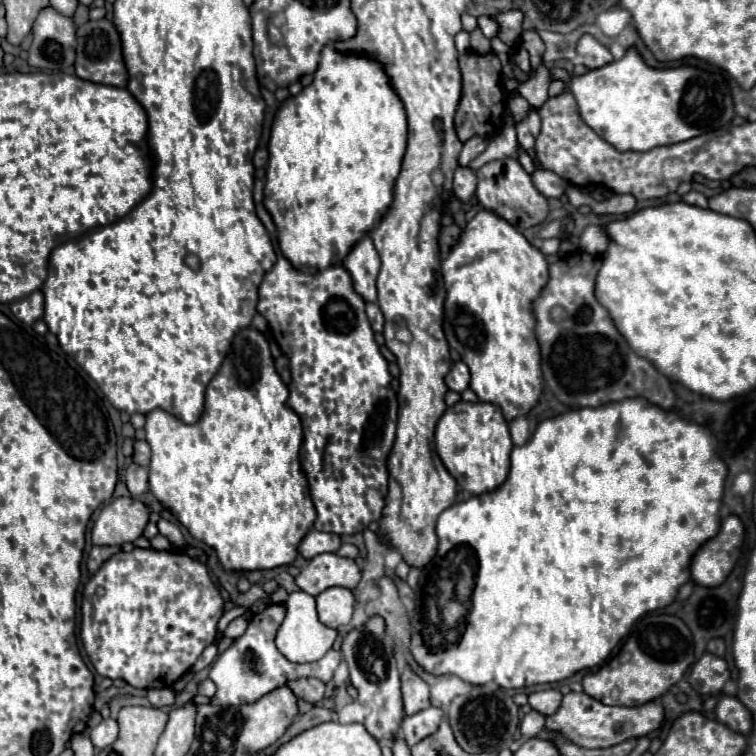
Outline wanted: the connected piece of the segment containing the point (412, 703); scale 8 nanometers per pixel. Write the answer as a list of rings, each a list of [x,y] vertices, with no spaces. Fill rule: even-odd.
[[[405,664],[401,672],[401,694],[405,714],[415,714],[429,706],[429,686],[427,682],[423,682],[421,676],[413,672],[409,664]]]

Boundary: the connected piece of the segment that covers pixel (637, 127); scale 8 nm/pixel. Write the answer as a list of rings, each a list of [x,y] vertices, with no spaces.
[[[627,48],[621,60],[613,60],[607,66],[587,70],[581,76],[571,76],[571,92],[577,100],[581,118],[609,144],[617,150],[651,150],[655,146],[677,144],[695,138],[705,132],[719,130],[727,126],[733,116],[733,98],[727,84],[727,76],[717,68],[697,68],[697,66],[677,66],[677,68],[651,68],[645,64],[643,56],[635,48]]]

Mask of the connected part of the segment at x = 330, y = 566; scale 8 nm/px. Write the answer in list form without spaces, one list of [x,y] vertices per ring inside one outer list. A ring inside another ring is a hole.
[[[319,554],[311,558],[301,574],[295,578],[297,586],[311,596],[317,596],[331,586],[343,586],[353,590],[359,580],[361,570],[355,560],[341,558],[337,554]]]

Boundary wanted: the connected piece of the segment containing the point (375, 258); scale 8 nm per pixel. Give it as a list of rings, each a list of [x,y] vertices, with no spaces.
[[[365,234],[345,256],[343,266],[351,272],[353,276],[353,286],[355,290],[363,296],[363,300],[367,302],[375,302],[377,300],[377,288],[375,288],[375,280],[379,274],[379,254],[373,246],[373,240],[369,234]]]

